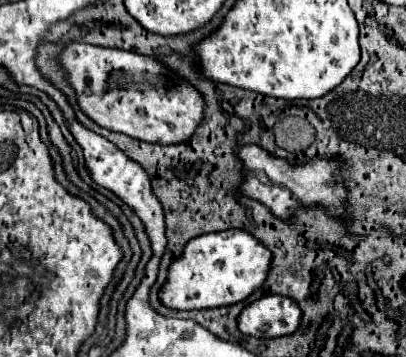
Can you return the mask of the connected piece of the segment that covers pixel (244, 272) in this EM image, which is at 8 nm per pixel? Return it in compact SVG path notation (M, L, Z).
M224 230L192 238L182 256L168 268L168 278L162 284L158 298L172 310L200 310L236 304L252 294L266 280L272 254L244 230Z

